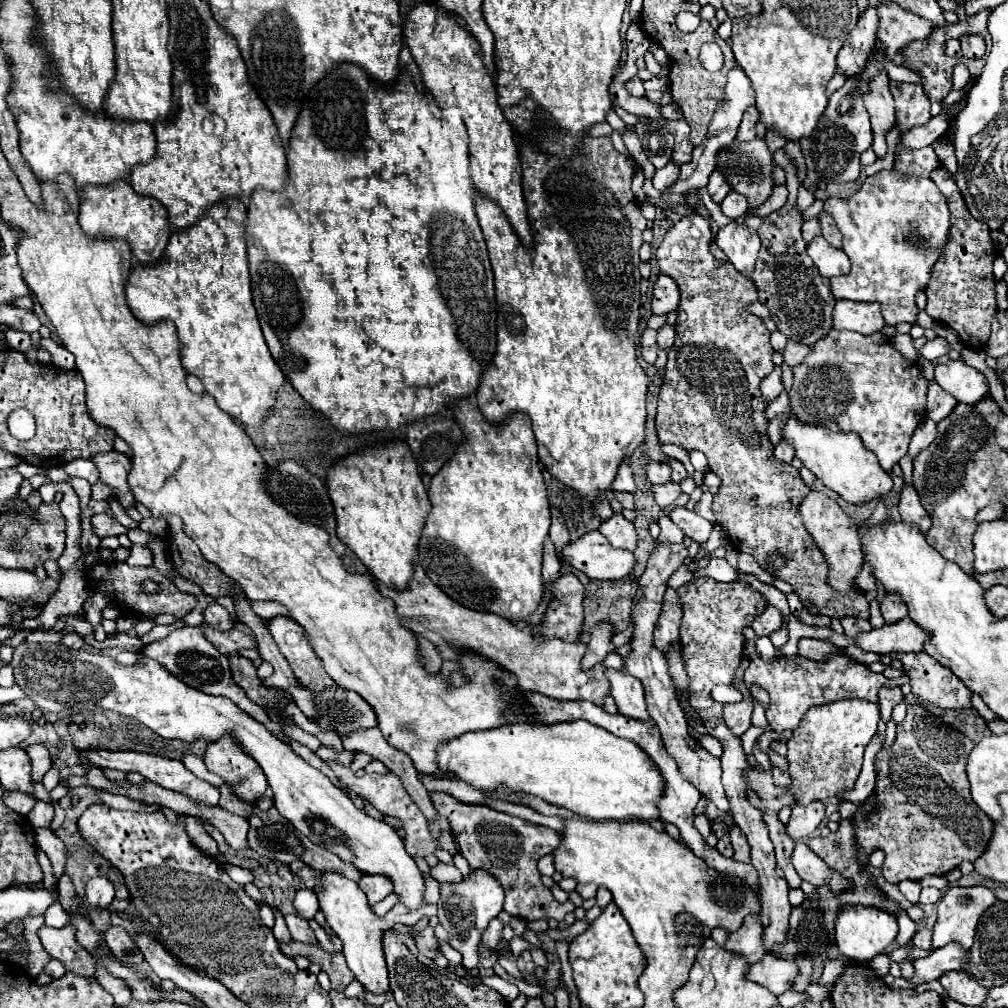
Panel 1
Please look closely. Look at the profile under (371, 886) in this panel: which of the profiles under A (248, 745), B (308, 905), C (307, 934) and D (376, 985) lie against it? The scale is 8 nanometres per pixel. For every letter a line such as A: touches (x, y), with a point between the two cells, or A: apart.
A: touches (386, 877)
B: apart
C: apart
D: touches (364, 893)

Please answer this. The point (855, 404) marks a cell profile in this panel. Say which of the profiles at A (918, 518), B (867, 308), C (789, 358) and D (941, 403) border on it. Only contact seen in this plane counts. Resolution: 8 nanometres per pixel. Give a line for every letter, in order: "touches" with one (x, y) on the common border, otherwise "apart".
A: apart
B: touches (855, 331)
C: touches (804, 358)
D: touches (925, 398)

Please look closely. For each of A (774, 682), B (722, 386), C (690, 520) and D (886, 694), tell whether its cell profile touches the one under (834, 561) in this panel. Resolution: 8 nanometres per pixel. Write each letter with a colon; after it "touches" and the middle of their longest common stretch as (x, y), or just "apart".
A: apart
B: touches (820, 550)
C: apart
D: apart

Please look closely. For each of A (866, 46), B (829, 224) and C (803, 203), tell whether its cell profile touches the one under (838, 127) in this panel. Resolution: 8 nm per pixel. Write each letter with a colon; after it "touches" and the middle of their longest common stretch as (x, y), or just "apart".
A: touches (860, 72)
B: apart
C: touches (807, 189)

